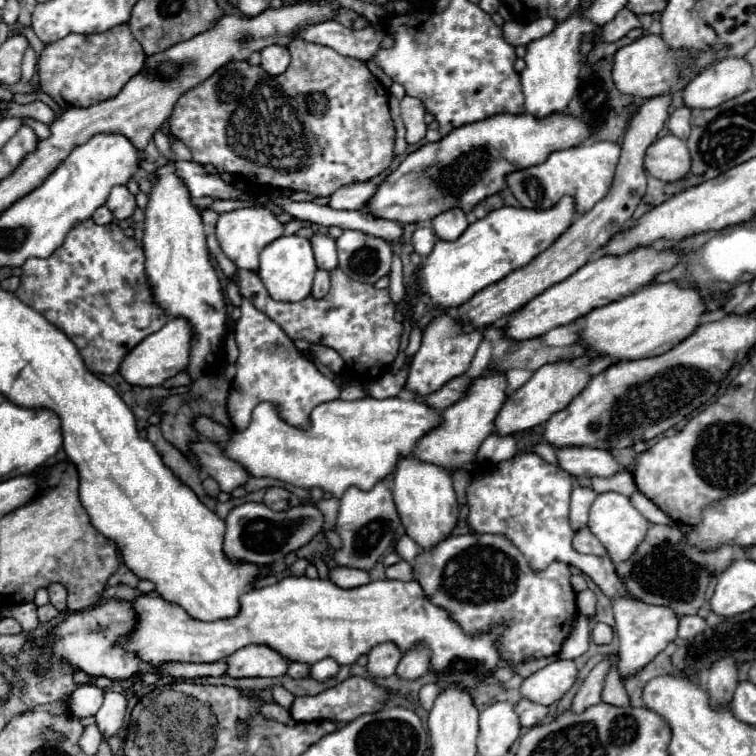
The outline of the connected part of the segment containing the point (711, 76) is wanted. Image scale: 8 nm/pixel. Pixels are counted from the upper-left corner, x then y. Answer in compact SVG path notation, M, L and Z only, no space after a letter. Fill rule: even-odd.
M726 57L702 69L684 87L684 105L690 109L718 107L738 93L750 89L754 81L750 63L744 57Z

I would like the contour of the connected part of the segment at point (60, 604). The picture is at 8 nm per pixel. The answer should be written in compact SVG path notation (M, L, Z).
M52 583L48 587L48 593L50 593L50 603L60 609L60 611L66 611L66 589L60 585L60 583Z

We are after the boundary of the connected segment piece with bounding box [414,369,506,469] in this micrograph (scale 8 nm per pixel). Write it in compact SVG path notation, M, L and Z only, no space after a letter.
M488 369L480 377L474 377L474 385L470 385L470 393L466 393L462 401L450 405L450 409L442 409L440 425L430 429L424 437L418 439L414 457L426 463L442 465L446 469L472 465L480 443L494 431L494 421L504 401L506 401L506 375L502 371Z

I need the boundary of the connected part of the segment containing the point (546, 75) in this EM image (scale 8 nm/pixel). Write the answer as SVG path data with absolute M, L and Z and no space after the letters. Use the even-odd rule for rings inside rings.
M568 17L558 23L556 29L540 39L534 39L526 45L526 69L520 73L522 91L526 97L526 113L542 119L556 111L564 111L578 89L578 71L580 71L580 45L586 33L598 29L584 17Z

